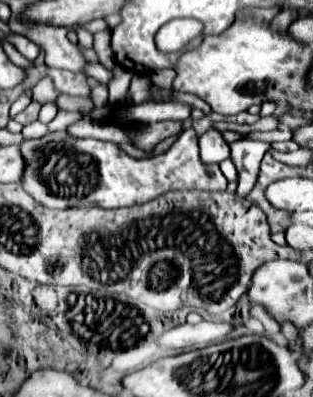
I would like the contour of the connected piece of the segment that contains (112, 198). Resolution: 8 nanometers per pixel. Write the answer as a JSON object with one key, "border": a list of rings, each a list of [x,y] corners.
{"border":[[[183,130],[167,152],[151,158],[133,158],[113,142],[73,138],[67,132],[49,132],[37,140],[23,140],[19,146],[25,168],[21,188],[39,204],[63,210],[73,206],[123,208],[149,202],[169,190],[225,190],[227,180],[219,166],[207,166],[199,158],[195,130]]]}

